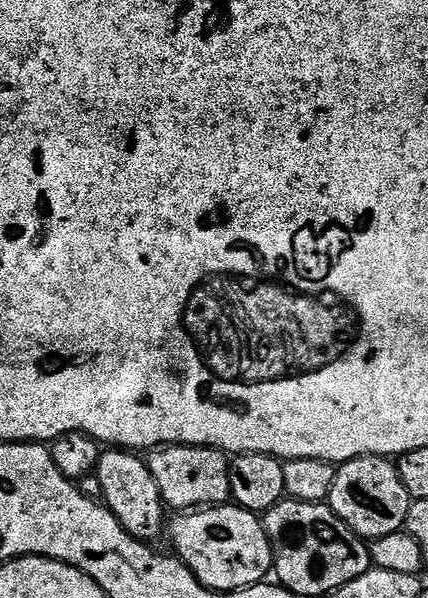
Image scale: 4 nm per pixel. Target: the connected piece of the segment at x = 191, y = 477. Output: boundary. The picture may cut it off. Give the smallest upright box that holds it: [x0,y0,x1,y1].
[146,444,231,510]

